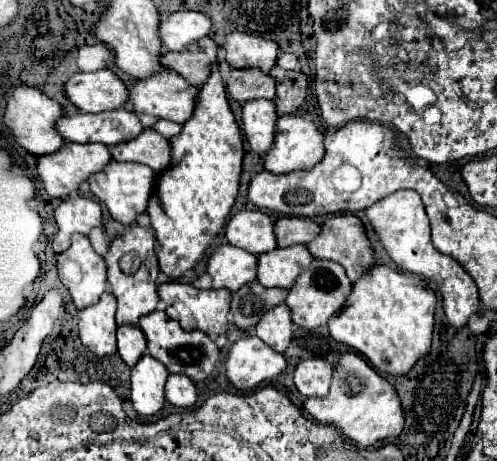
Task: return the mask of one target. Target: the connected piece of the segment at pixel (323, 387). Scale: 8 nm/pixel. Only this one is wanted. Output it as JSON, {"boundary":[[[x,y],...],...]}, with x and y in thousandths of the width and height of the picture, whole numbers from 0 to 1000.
{"boundary":[[[648,777],[612,781],[592,803],[592,833],[608,859],[656,863],[668,829],[668,794]]]}

